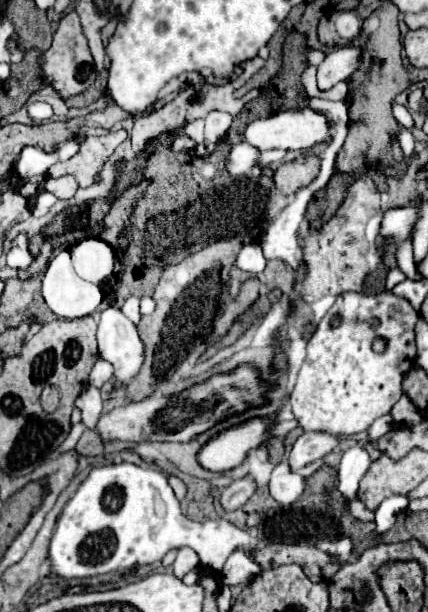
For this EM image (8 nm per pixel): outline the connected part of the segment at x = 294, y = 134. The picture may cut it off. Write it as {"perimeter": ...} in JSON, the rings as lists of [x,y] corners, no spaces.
{"perimeter":[[[304,107],[298,111],[274,113],[266,119],[256,119],[246,127],[244,137],[248,143],[252,143],[262,151],[264,149],[310,149],[314,145],[320,145],[332,139],[332,129],[334,129],[334,123],[324,113]]]}

